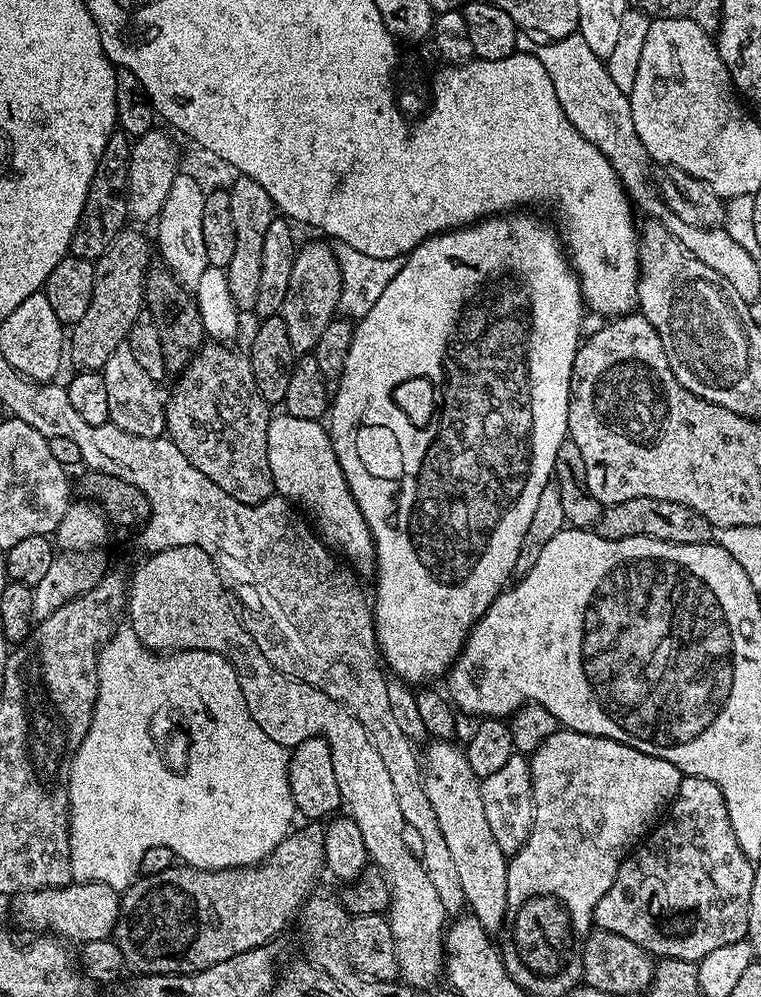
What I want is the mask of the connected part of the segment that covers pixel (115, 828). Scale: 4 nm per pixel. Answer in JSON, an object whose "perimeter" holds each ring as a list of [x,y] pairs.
{"perimeter":[[[131,626],[117,627],[112,637],[104,641],[98,658],[98,694],[92,711],[90,730],[78,746],[68,770],[68,814],[70,817],[70,866],[72,879],[79,883],[102,883],[117,890],[123,890],[137,879],[140,858],[154,846],[166,846],[173,851],[175,859],[190,868],[222,870],[223,868],[246,868],[266,859],[282,842],[293,827],[292,816],[297,808],[290,794],[287,780],[289,749],[282,747],[250,714],[246,698],[242,698],[242,686],[238,686],[238,674],[234,666],[222,654],[185,648],[167,654],[157,654],[148,648],[134,634]]]}

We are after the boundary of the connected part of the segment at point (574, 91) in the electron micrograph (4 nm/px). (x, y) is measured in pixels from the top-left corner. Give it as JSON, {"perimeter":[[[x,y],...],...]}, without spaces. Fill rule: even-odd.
{"perimeter":[[[579,34],[547,42],[536,38],[524,39],[519,41],[519,51],[531,52],[538,58],[538,62],[542,62],[542,66],[546,66],[546,74],[550,74],[550,82],[554,82],[554,94],[558,94],[558,102],[562,102],[562,110],[574,130],[578,130],[582,138],[600,146],[602,154],[606,154],[606,158],[612,161],[621,180],[630,186],[631,195],[637,201],[644,200],[653,217],[663,217],[663,212],[666,212],[665,201],[659,195],[652,196],[651,190],[648,189],[650,157],[646,146],[642,146],[638,138],[638,130],[634,130],[629,94],[623,93],[613,81],[608,73],[607,63],[600,60],[598,54],[590,50],[590,46],[586,46],[586,38]]]}

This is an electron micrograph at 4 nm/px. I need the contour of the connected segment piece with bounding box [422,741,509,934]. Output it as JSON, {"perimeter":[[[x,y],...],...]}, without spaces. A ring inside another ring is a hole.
{"perimeter":[[[437,741],[429,743],[427,748],[428,753],[423,753],[422,756],[426,796],[430,798],[430,806],[434,806],[442,838],[453,855],[458,878],[462,881],[467,911],[478,918],[482,930],[490,934],[503,933],[508,918],[508,858],[502,854],[487,823],[480,790],[481,779],[474,774],[463,749],[454,747],[453,743]]]}

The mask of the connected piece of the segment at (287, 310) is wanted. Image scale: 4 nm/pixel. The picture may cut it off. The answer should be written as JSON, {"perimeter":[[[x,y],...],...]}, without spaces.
{"perimeter":[[[320,240],[306,245],[305,248],[303,245],[297,251],[294,266],[290,270],[290,290],[286,290],[286,302],[278,313],[286,322],[286,332],[290,334],[290,346],[298,354],[311,353],[322,330],[330,326],[340,307],[342,274],[338,270],[336,253],[331,243]]]}

